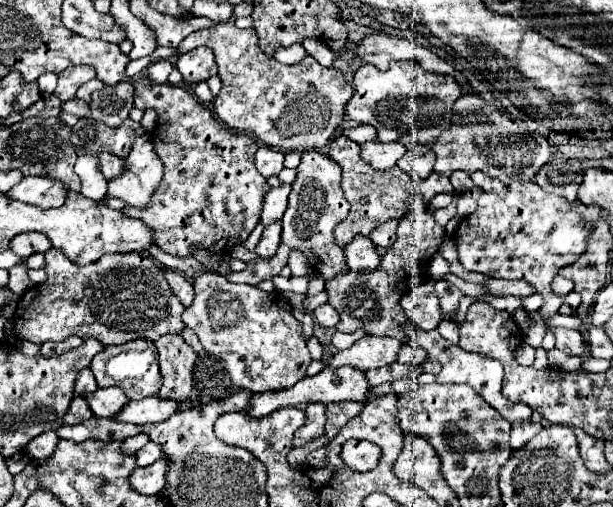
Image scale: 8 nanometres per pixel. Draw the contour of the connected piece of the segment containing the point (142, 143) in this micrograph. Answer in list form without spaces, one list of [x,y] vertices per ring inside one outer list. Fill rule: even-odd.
[[[138,137],[134,149],[126,157],[126,171],[122,177],[108,181],[108,195],[122,199],[128,205],[142,207],[150,201],[150,195],[162,181],[162,163],[152,149],[150,137]],[[126,191],[128,201],[126,201]]]

